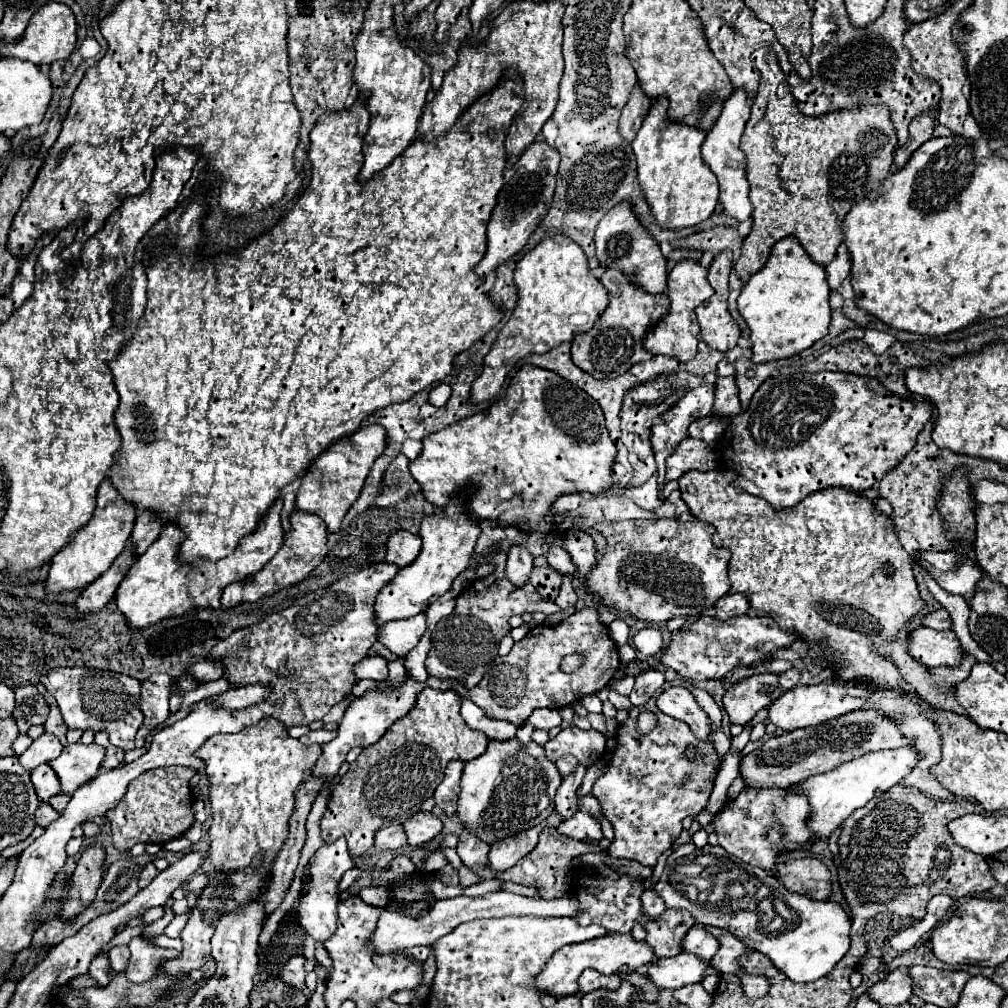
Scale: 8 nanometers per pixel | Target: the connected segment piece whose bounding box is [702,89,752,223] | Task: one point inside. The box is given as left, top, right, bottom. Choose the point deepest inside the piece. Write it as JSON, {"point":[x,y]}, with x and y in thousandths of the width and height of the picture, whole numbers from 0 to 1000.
{"point":[715,151]}

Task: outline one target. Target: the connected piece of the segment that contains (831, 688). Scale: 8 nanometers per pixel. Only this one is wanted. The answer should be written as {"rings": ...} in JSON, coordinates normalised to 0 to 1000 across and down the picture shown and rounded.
{"rings":[[[812,678],[812,680],[790,680],[788,684],[774,689],[764,701],[762,701],[762,715],[768,717],[778,727],[784,727],[788,723],[808,721],[817,715],[829,713],[833,709],[839,709],[847,703],[855,703],[857,695],[863,691],[861,686],[855,686],[855,682],[843,682],[841,678]]]}

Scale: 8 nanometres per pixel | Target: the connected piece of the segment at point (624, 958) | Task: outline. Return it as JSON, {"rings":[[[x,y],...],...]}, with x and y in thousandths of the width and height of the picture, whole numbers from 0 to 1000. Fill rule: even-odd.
{"rings":[[[617,926],[585,932],[579,936],[567,936],[567,938],[560,938],[554,943],[550,943],[550,947],[540,955],[540,959],[532,967],[532,981],[534,981],[534,985],[542,985],[542,987],[550,987],[550,989],[563,989],[563,987],[571,987],[575,983],[573,969],[583,959],[595,963],[597,967],[605,967],[605,965],[613,965],[613,961],[619,957],[631,963],[645,953],[649,953],[649,945],[645,943],[643,936],[641,934],[633,936],[625,928],[617,928]]]}

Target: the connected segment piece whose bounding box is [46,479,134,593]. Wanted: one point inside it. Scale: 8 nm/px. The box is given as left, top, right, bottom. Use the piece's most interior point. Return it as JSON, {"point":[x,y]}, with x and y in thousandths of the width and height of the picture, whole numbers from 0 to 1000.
{"point":[91,545]}

